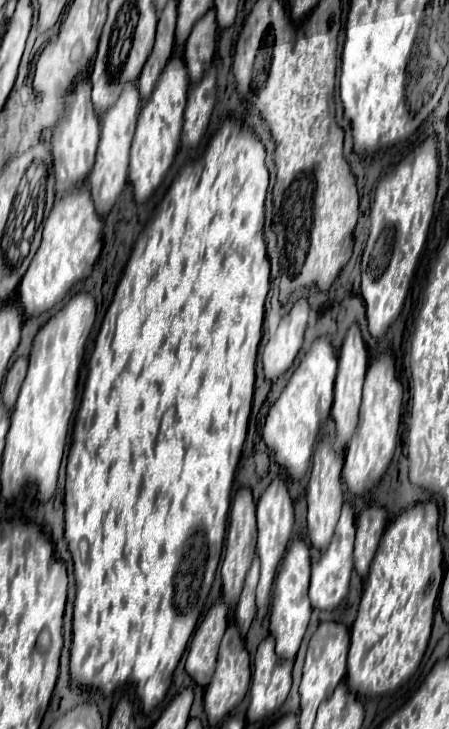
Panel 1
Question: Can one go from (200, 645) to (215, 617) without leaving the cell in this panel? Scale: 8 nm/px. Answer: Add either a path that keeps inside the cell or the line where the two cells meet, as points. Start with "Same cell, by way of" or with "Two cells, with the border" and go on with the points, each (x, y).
Same cell, by way of (204, 630)

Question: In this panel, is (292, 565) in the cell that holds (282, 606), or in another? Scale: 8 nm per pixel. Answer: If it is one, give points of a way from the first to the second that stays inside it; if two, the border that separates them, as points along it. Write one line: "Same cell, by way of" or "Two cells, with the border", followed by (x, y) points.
Same cell, by way of (284, 586)

